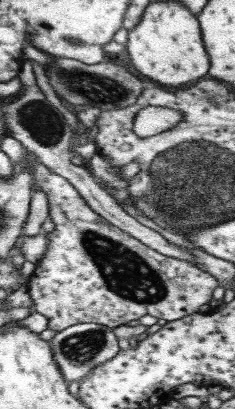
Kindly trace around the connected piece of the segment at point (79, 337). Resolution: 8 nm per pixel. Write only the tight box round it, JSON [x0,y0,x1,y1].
[48,323,118,382]

